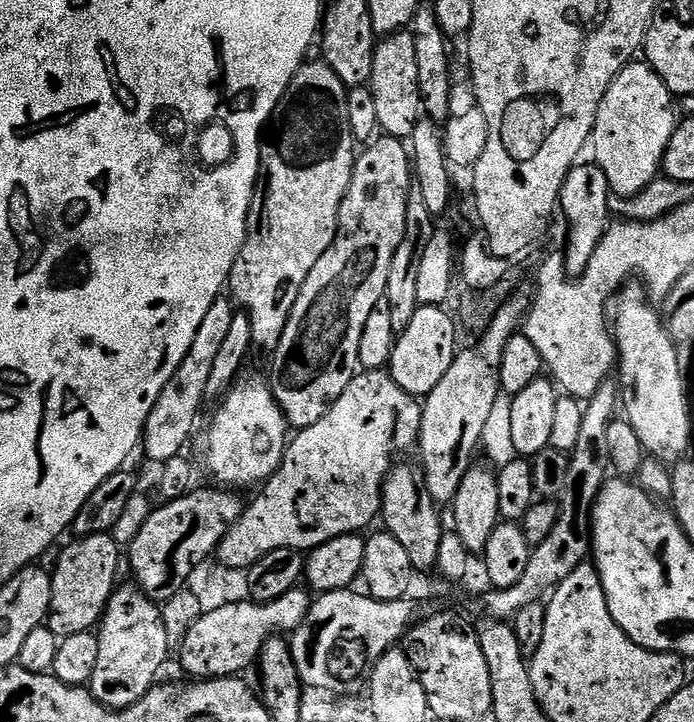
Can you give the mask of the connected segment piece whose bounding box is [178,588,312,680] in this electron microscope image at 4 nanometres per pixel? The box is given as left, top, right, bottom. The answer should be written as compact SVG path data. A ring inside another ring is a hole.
M295 588L287 591L281 599L264 603L247 600L203 611L178 647L183 670L196 680L241 675L242 671L257 663L261 648L268 639L277 634L291 634L307 621L311 601L309 591Z

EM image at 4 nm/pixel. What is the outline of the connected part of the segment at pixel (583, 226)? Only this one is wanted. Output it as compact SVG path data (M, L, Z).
M585 162L573 165L568 172L566 182L560 191L559 209L570 226L568 230L568 242L565 250L562 250L564 265L567 274L573 278L579 278L588 269L589 262L598 248L598 243L605 236L605 230L611 221L612 215L609 210L608 200L612 193L609 179L602 173L600 167L594 162Z

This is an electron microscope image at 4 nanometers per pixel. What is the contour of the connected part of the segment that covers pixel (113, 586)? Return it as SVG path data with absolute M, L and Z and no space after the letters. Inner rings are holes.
M111 534L81 536L56 560L56 569L51 569L52 597L46 627L61 638L70 634L91 632L99 625L100 617L108 599L118 587L116 571L122 564L122 548Z

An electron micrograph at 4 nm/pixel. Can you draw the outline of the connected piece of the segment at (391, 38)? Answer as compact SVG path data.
M411 31L392 32L375 45L370 89L375 103L379 131L396 140L407 141L422 117L418 86L417 51Z

